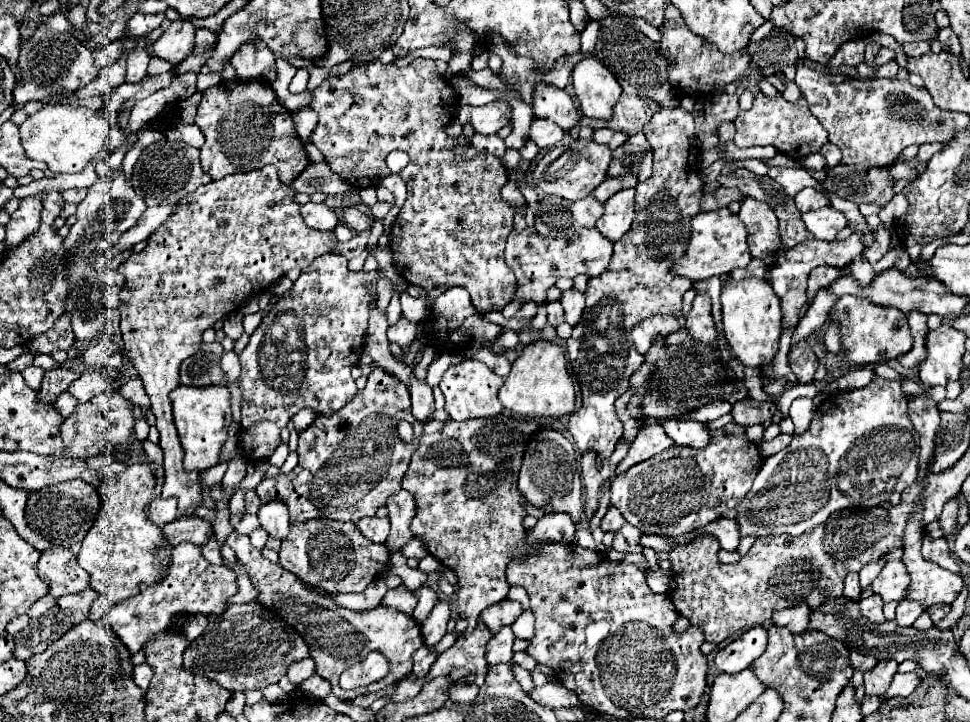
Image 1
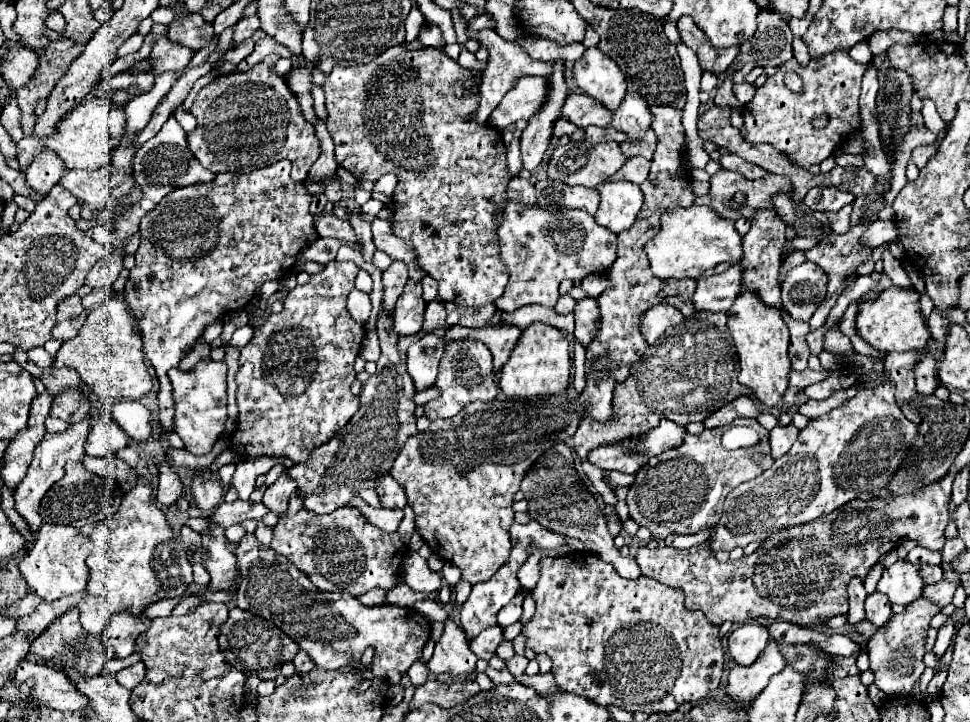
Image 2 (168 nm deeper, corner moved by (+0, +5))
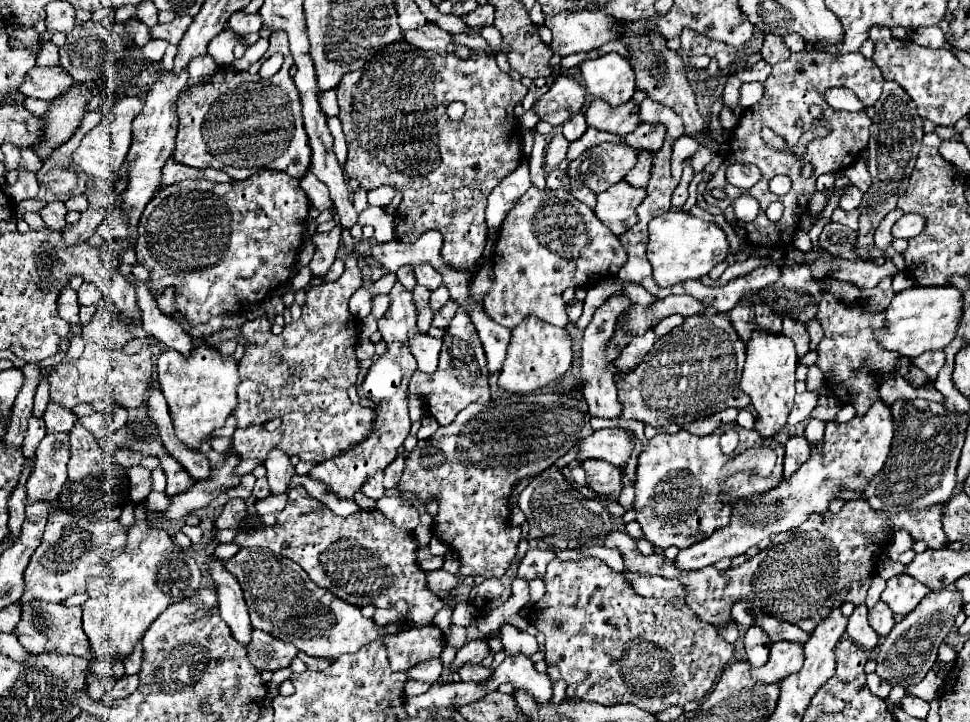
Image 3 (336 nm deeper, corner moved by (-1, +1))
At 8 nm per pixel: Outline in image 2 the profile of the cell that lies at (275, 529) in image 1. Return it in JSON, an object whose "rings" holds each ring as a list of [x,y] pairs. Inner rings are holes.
{"rings":[[[281,474],[275,484],[267,486],[263,494],[263,504],[277,516],[283,516],[293,492],[297,492],[297,484],[287,474]]]}

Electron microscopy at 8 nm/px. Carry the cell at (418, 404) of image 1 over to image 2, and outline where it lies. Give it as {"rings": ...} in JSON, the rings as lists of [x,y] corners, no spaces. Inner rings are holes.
{"rings":[[[435,334],[423,336],[419,342],[411,344],[407,350],[407,372],[415,384],[417,392],[423,392],[435,384],[437,366],[445,350],[445,340]]]}

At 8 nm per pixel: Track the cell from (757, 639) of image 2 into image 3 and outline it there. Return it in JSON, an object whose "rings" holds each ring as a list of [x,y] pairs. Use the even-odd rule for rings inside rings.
{"rings":[[[752,626],[746,636],[744,636],[744,646],[746,646],[746,654],[748,654],[748,660],[752,662],[752,666],[764,666],[768,656],[770,656],[770,638],[768,634],[758,628],[758,626]]]}

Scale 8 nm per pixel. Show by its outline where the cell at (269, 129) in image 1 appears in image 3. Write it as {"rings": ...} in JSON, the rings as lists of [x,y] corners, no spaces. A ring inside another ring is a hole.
{"rings":[[[278,30],[270,36],[270,48],[266,56],[282,52],[284,64],[278,74],[264,80],[258,76],[260,64],[256,62],[244,72],[238,72],[230,66],[220,66],[212,78],[198,82],[190,88],[184,88],[178,96],[178,116],[180,116],[180,128],[176,134],[176,148],[172,152],[172,160],[190,166],[190,168],[218,168],[226,170],[236,180],[246,180],[252,174],[268,168],[268,170],[282,170],[294,178],[302,178],[306,170],[310,168],[310,146],[308,136],[302,124],[302,102],[300,92],[290,78],[288,70],[294,64],[290,48],[288,48],[288,34]]]}

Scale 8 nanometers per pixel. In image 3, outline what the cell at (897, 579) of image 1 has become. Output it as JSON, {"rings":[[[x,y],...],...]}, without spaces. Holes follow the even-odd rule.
{"rings":[[[898,574],[888,580],[886,590],[882,592],[882,602],[886,602],[894,614],[906,616],[920,604],[920,600],[928,592],[930,590],[916,578],[910,578],[908,574]]]}

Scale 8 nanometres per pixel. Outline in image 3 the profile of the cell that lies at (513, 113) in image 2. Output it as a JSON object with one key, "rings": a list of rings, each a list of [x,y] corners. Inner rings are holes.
{"rings":[[[558,76],[550,90],[536,102],[536,112],[552,126],[562,126],[586,106],[586,88],[570,76]]]}

